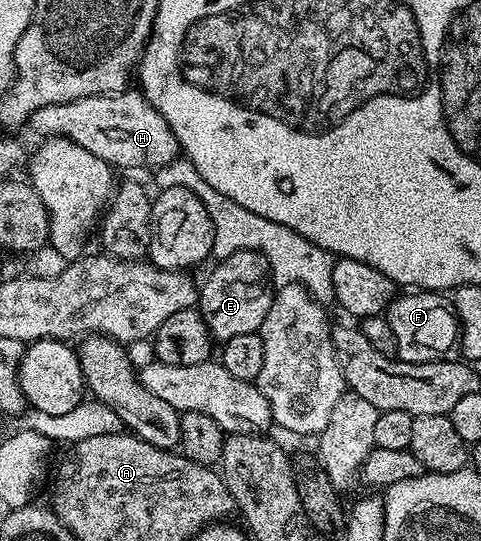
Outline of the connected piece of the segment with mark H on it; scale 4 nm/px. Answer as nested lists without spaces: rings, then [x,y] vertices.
[[[139,91],[107,93],[61,105],[47,105],[32,113],[30,129],[40,139],[65,137],[72,140],[117,170],[159,171],[177,160],[182,153],[170,123],[166,123],[164,116]]]

